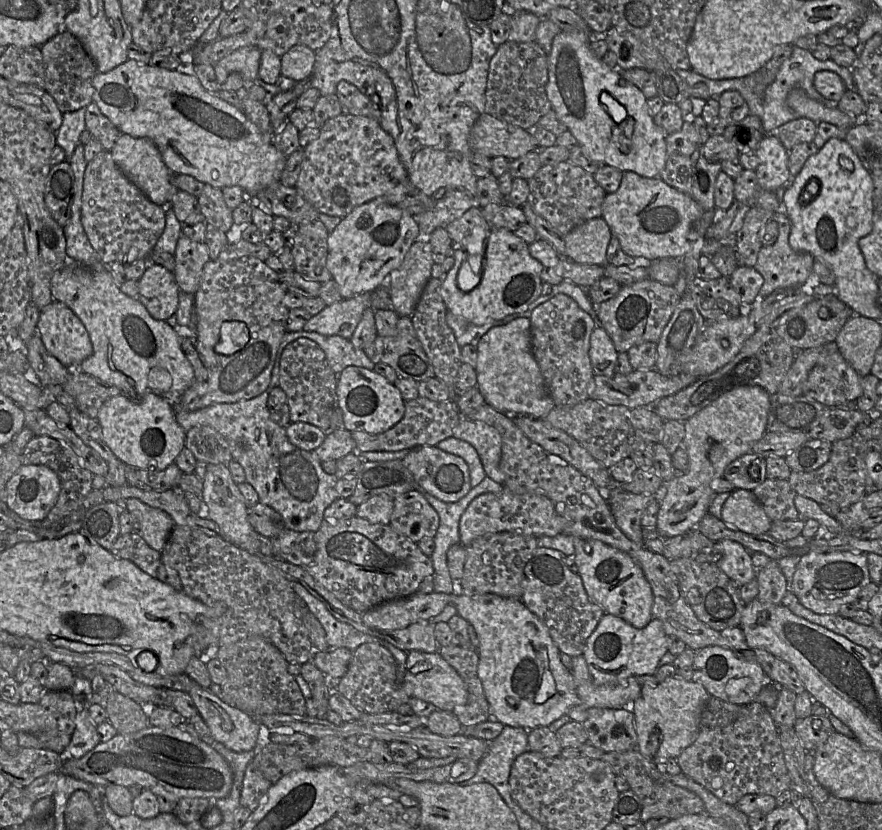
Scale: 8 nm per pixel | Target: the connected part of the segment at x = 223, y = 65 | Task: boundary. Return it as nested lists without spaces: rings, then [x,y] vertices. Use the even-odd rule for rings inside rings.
[[[255,45],[242,47],[221,59],[214,70],[219,84],[224,84],[229,74],[237,72],[243,80],[254,81],[259,77],[261,49]]]

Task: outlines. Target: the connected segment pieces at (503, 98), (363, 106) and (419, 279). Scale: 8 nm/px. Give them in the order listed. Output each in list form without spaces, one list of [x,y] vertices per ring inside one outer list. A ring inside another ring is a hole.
[[[507,41],[497,47],[488,70],[485,91],[485,112],[514,126],[532,131],[538,120],[552,109],[546,95],[548,81],[548,54],[536,42]]]
[[[340,81],[337,84],[336,96],[340,101],[343,114],[365,116],[380,121],[381,110],[379,105],[350,82]]]
[[[414,241],[401,266],[390,272],[389,295],[393,311],[411,317],[424,288],[432,277],[434,264],[429,242]]]

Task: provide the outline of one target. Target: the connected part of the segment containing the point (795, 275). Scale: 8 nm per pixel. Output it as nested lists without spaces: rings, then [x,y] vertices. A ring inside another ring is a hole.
[[[785,211],[774,214],[779,227],[778,238],[772,245],[762,245],[754,268],[763,276],[764,283],[758,293],[758,299],[764,299],[778,289],[801,291],[802,286],[811,276],[813,271],[814,257],[807,252],[797,252],[789,244],[791,222]]]

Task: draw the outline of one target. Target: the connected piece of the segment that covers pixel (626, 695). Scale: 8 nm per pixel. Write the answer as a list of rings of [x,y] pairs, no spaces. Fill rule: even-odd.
[[[583,655],[572,658],[571,672],[581,704],[568,711],[571,720],[580,723],[588,717],[587,710],[593,707],[627,709],[641,694],[636,677],[629,677],[624,683],[595,685]]]

